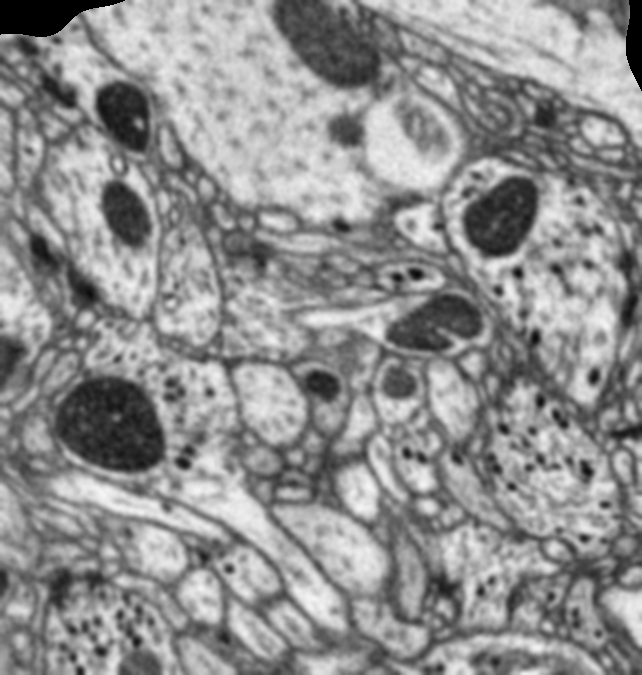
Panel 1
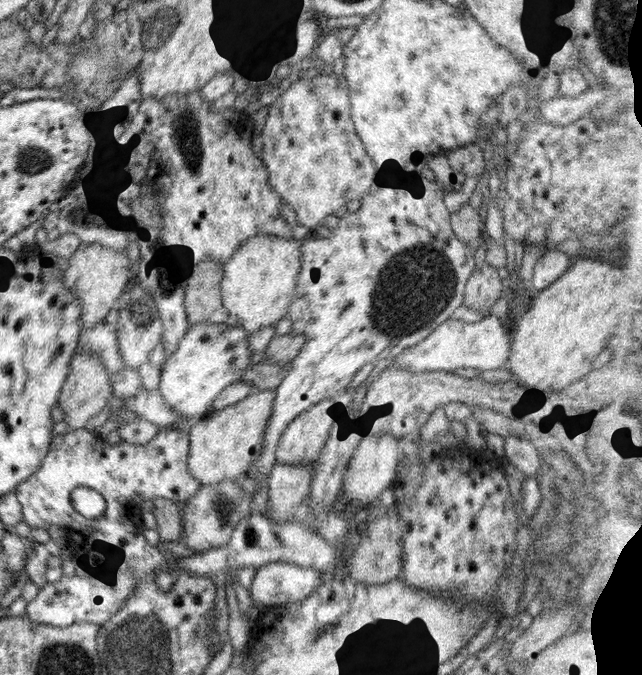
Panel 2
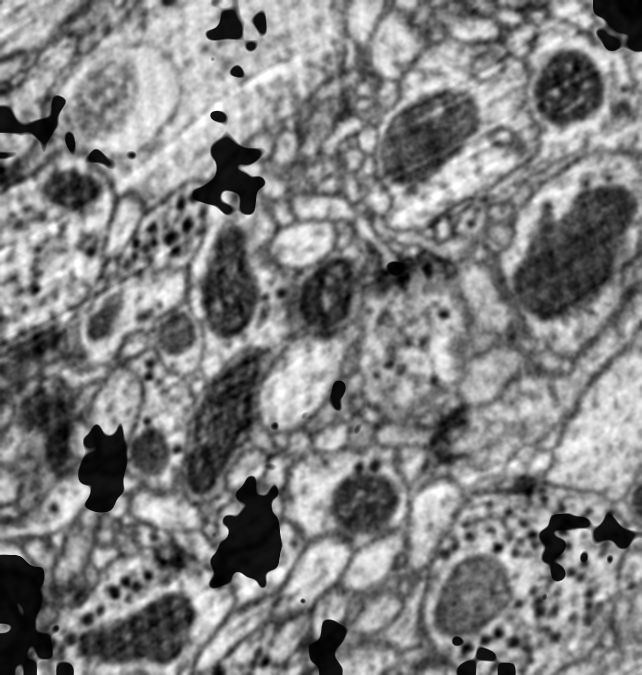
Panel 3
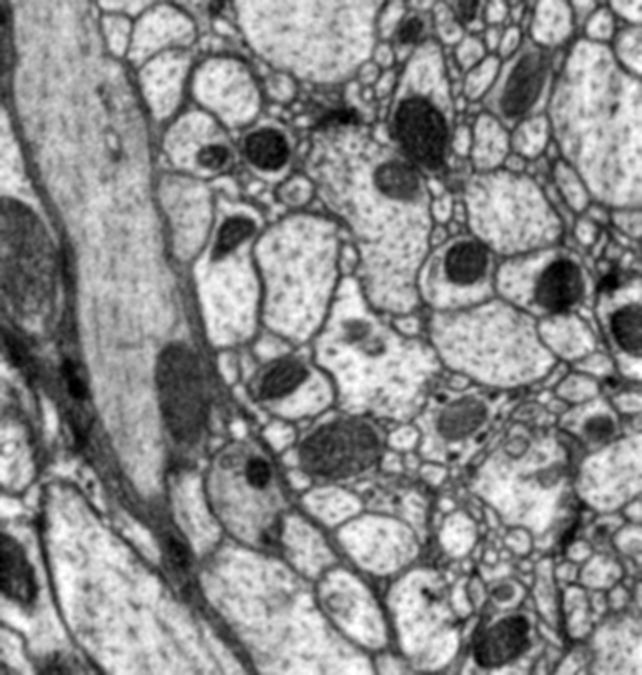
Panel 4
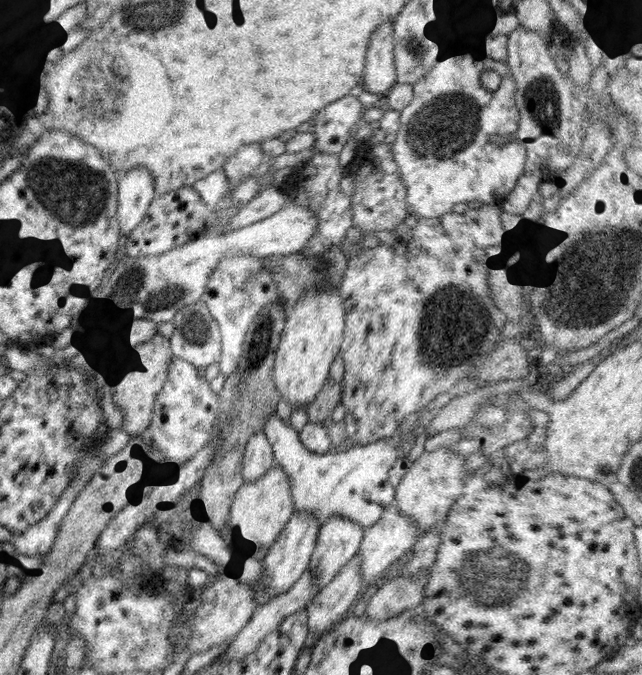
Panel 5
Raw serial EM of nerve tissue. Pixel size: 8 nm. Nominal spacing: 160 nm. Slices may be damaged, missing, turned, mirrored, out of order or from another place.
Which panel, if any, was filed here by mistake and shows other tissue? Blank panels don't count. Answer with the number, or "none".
4

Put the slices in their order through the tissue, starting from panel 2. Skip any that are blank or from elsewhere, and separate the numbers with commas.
2, 1, 5, 3

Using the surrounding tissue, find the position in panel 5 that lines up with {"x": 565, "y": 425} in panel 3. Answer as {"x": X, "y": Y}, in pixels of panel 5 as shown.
{"x": 556, "y": 420}

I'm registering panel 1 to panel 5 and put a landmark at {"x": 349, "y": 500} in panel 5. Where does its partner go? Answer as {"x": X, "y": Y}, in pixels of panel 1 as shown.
{"x": 242, "y": 562}

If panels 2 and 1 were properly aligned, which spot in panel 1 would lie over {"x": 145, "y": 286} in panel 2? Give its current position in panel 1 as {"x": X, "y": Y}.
{"x": 388, "y": 374}

